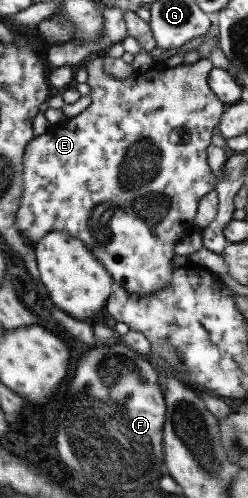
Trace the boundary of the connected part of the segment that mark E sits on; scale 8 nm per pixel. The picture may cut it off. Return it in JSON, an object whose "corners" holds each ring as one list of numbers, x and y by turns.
{"corners":[[100,54,92,57,91,59,85,61,82,65,87,68,87,72,89,72,88,85,91,87,91,105,83,110,80,114,73,116,70,119,64,118,60,123,50,125,44,134,40,136,35,136,35,139,32,142,29,142,28,151,25,152,24,157,24,165,25,165,25,193,21,196,20,209,16,216,16,229,18,233,21,233,21,236,27,240,28,242,35,244,39,241,43,240,43,237,49,235,52,232,64,232,69,236,75,237,80,241,83,241,89,249,91,249,91,253,99,259,100,263,108,270,108,273,113,276,115,285,121,285,121,287,125,287,129,293,137,293,137,295,141,295,141,297,151,297,151,295,155,295,155,293,159,294,159,291,165,291,165,289,169,289,171,287,171,281,173,281,174,272,176,271,175,263,173,263,173,259,177,257,177,242,181,241,183,237,189,237,189,233,193,233,194,231,199,231,198,225,196,223,197,215,200,211,201,201,204,200,205,195,208,193,216,192,216,187,218,183,218,179,213,173,213,169,211,169,211,165,209,165,208,161,208,149,211,147,211,143,213,143,213,135,215,135,215,127,220,125,221,117,223,117,223,113,225,113,225,109,228,107,224,101,221,101,221,98,213,91,212,85,209,84,209,75,211,75,213,68,215,68,215,64,212,60,212,57,208,58,200,58,194,63,187,64,181,63,174,68,167,67,164,72,154,72,149,70,147,73,139,73,134,74,127,79,121,79,121,81,117,81,117,79,113,79,111,75,107,75,105,73,105,69,103,69,103,60,105,60,105,54]]}

